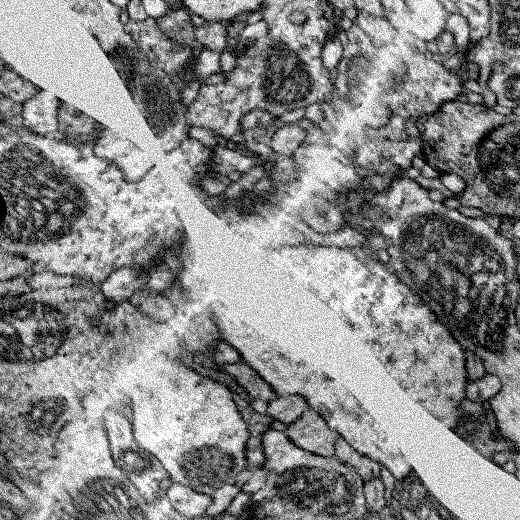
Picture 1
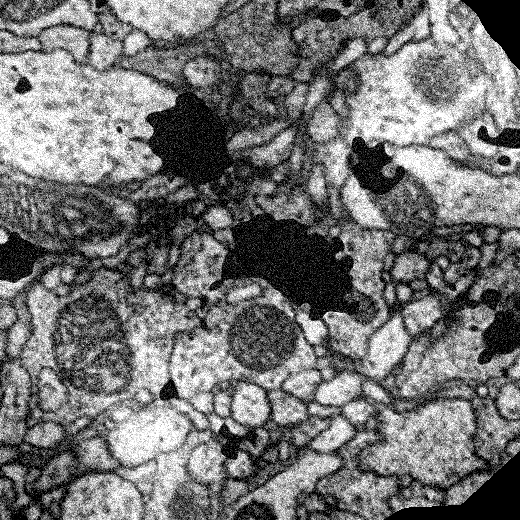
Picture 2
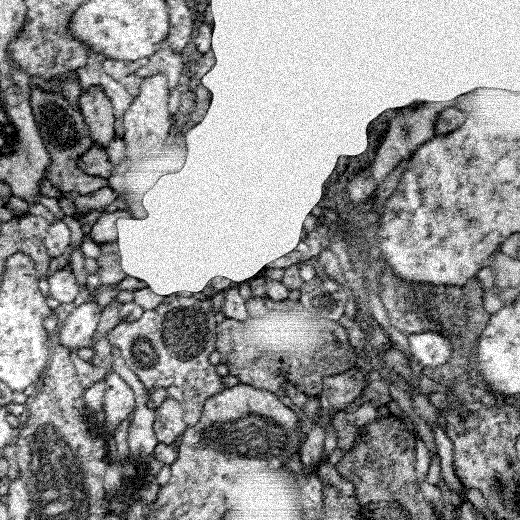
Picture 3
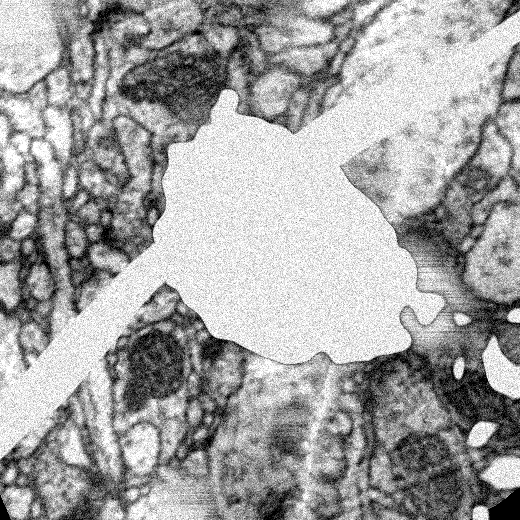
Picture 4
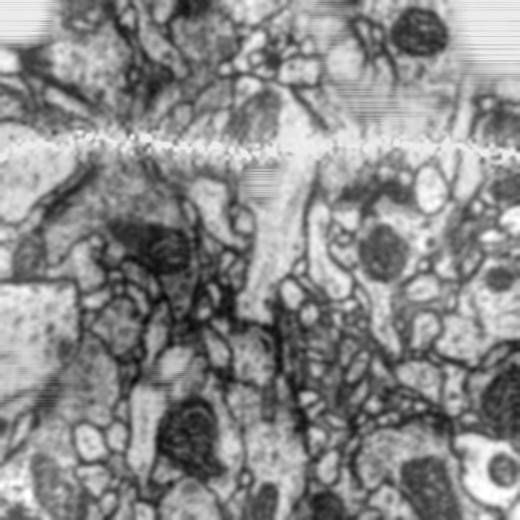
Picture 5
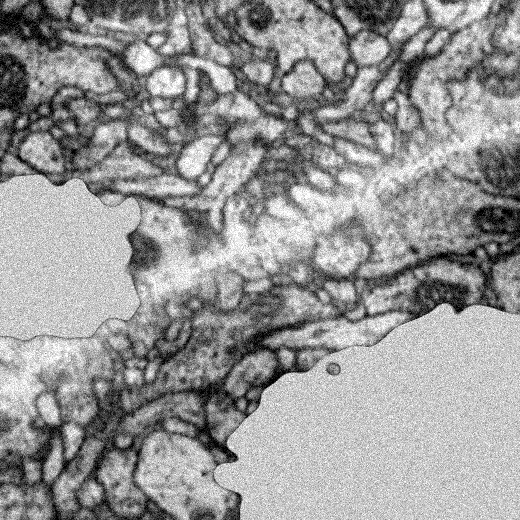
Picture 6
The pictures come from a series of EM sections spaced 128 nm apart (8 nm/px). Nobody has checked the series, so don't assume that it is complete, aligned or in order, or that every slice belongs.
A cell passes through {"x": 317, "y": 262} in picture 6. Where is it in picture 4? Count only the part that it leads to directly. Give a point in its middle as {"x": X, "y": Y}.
{"x": 192, "y": 77}

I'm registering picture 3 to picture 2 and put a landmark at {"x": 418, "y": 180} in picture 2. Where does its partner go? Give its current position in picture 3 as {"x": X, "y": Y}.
{"x": 227, "y": 469}

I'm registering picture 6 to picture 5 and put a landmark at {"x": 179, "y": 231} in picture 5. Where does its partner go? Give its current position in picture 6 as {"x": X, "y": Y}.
{"x": 235, "y": 316}

